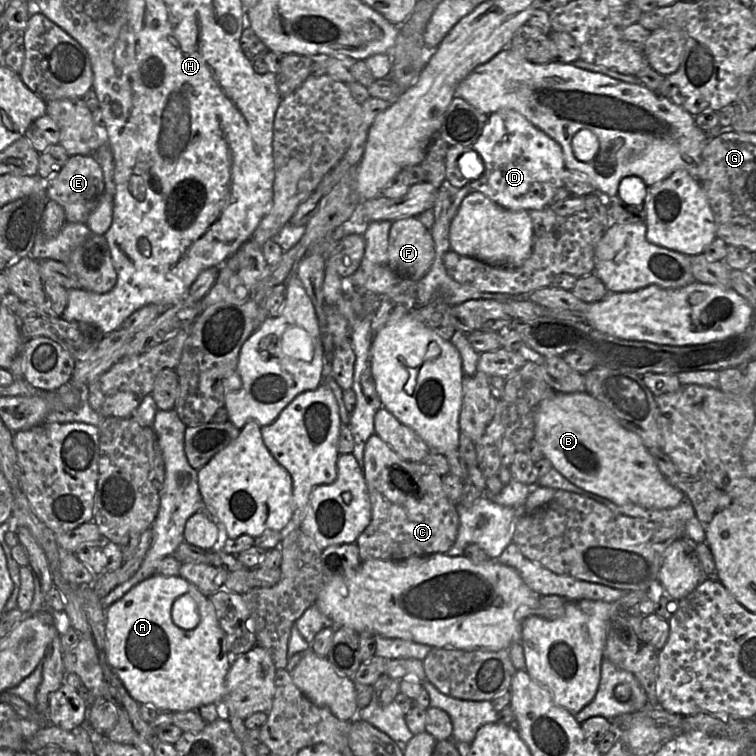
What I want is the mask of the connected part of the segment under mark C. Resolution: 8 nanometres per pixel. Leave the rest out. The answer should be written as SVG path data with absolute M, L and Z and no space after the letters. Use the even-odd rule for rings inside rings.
M376 433L365 445L363 472L372 518L356 541L361 561L405 560L448 552L457 539L459 516L445 494L441 475L424 462L402 459Z

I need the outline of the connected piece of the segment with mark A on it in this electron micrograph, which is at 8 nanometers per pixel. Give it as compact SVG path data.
M153 574L110 605L106 609L106 637L109 665L138 703L154 706L159 712L185 712L222 702L232 659L227 637L212 602L180 575Z

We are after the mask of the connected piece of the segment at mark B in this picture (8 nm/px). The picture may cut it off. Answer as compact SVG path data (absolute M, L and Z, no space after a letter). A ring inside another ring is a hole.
M555 392L543 399L535 410L534 439L562 476L575 486L603 497L616 505L632 503L646 509L669 509L679 505L685 494L671 486L662 475L641 438L625 429L613 413L587 392Z

